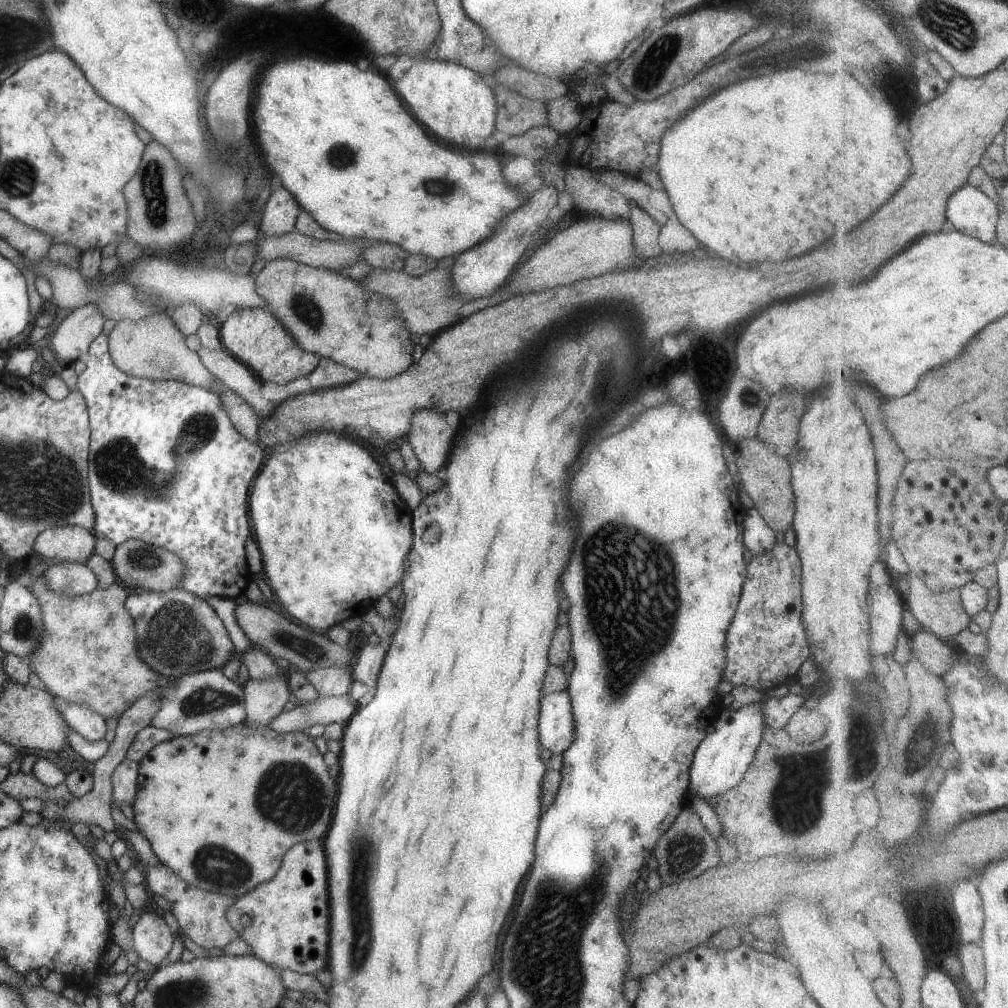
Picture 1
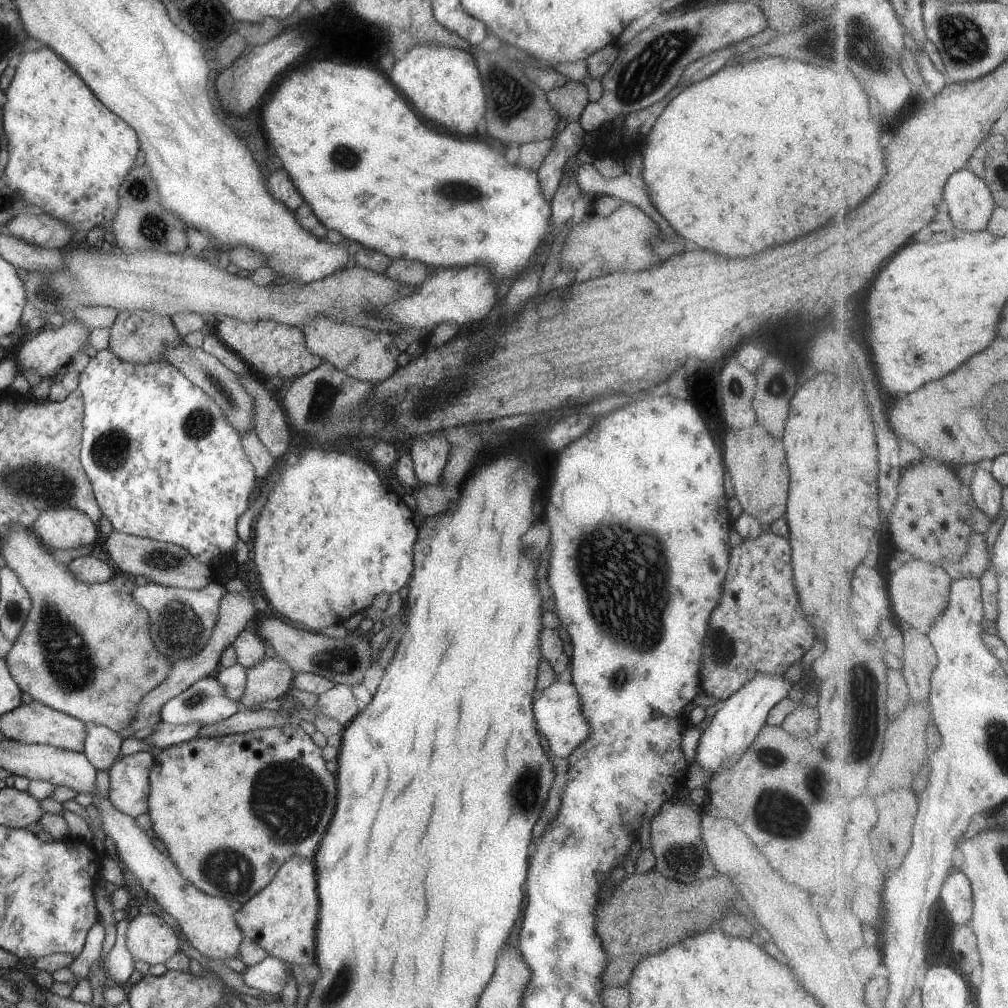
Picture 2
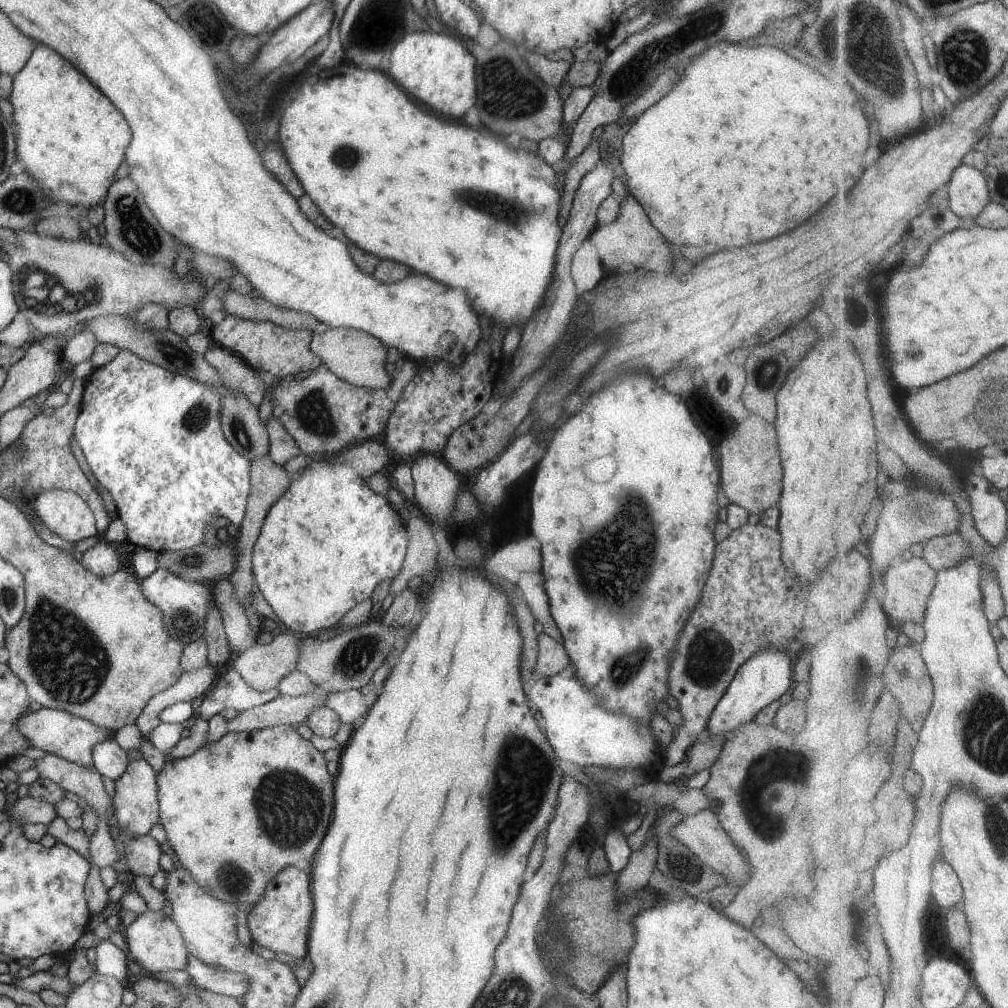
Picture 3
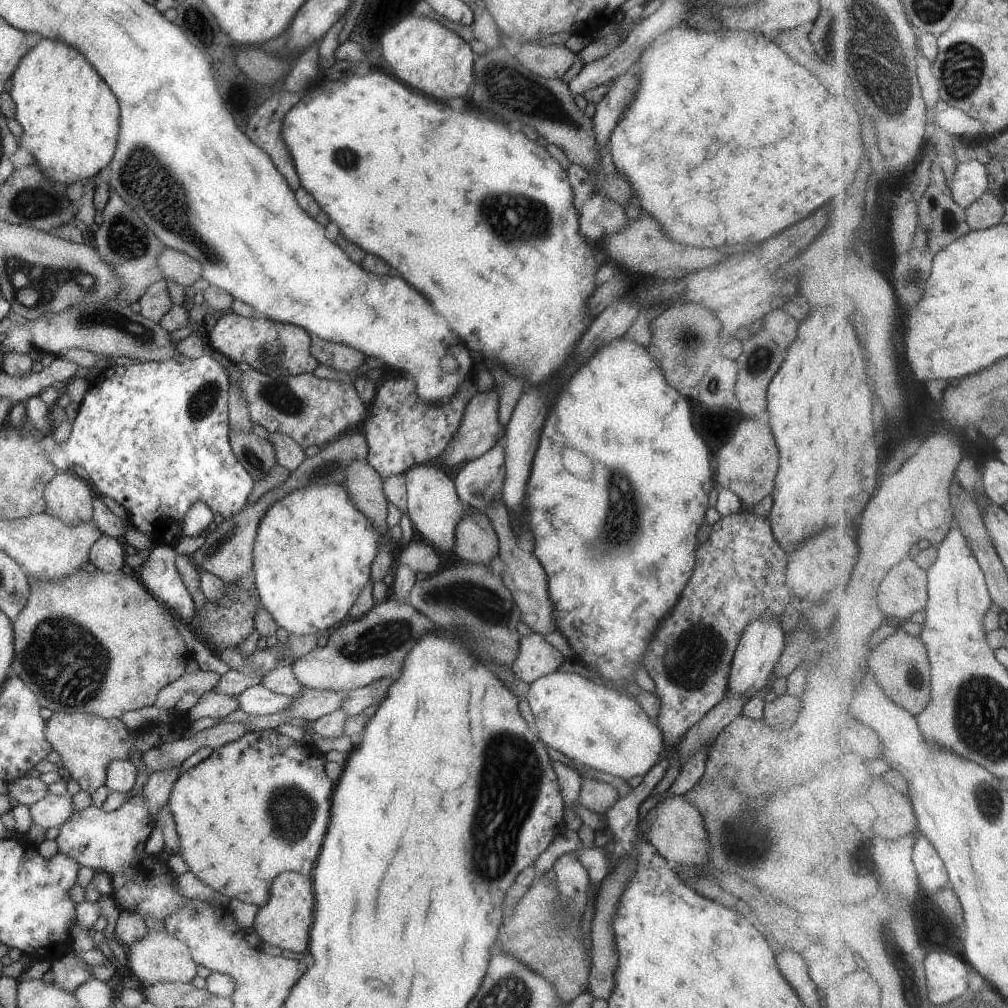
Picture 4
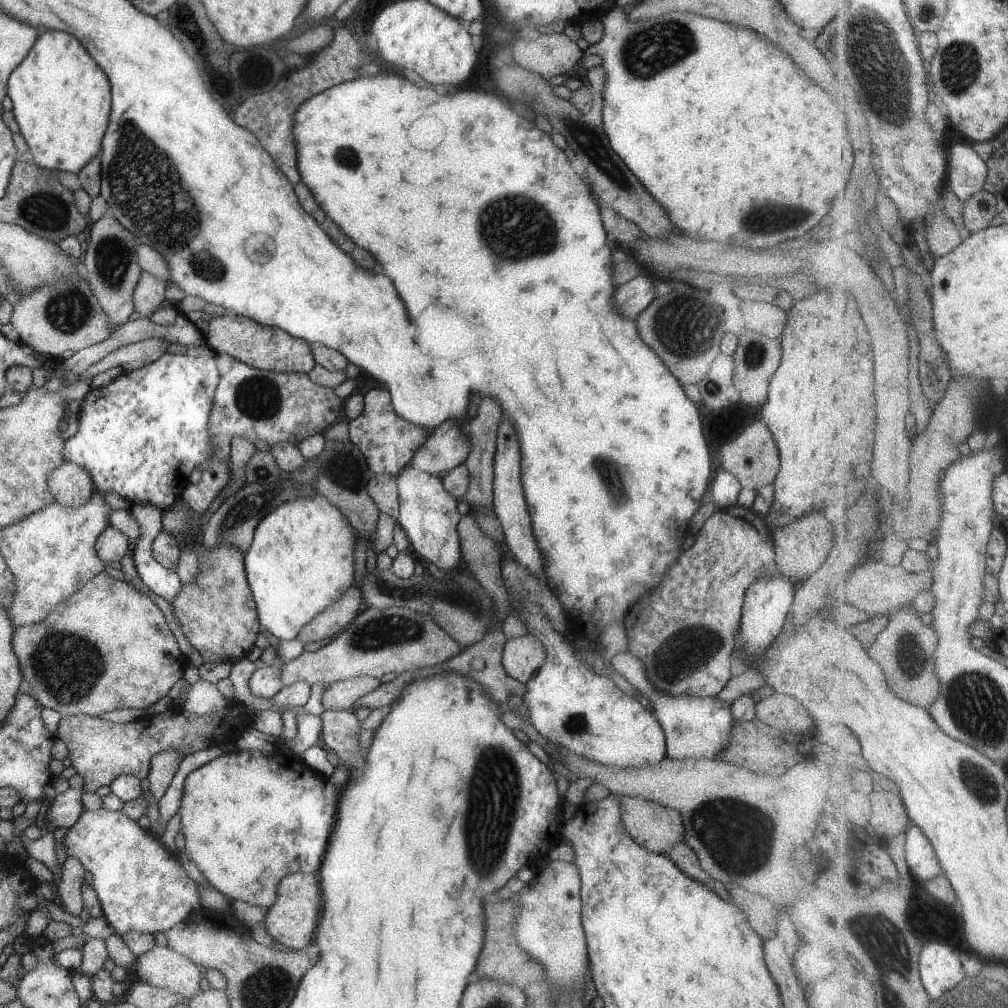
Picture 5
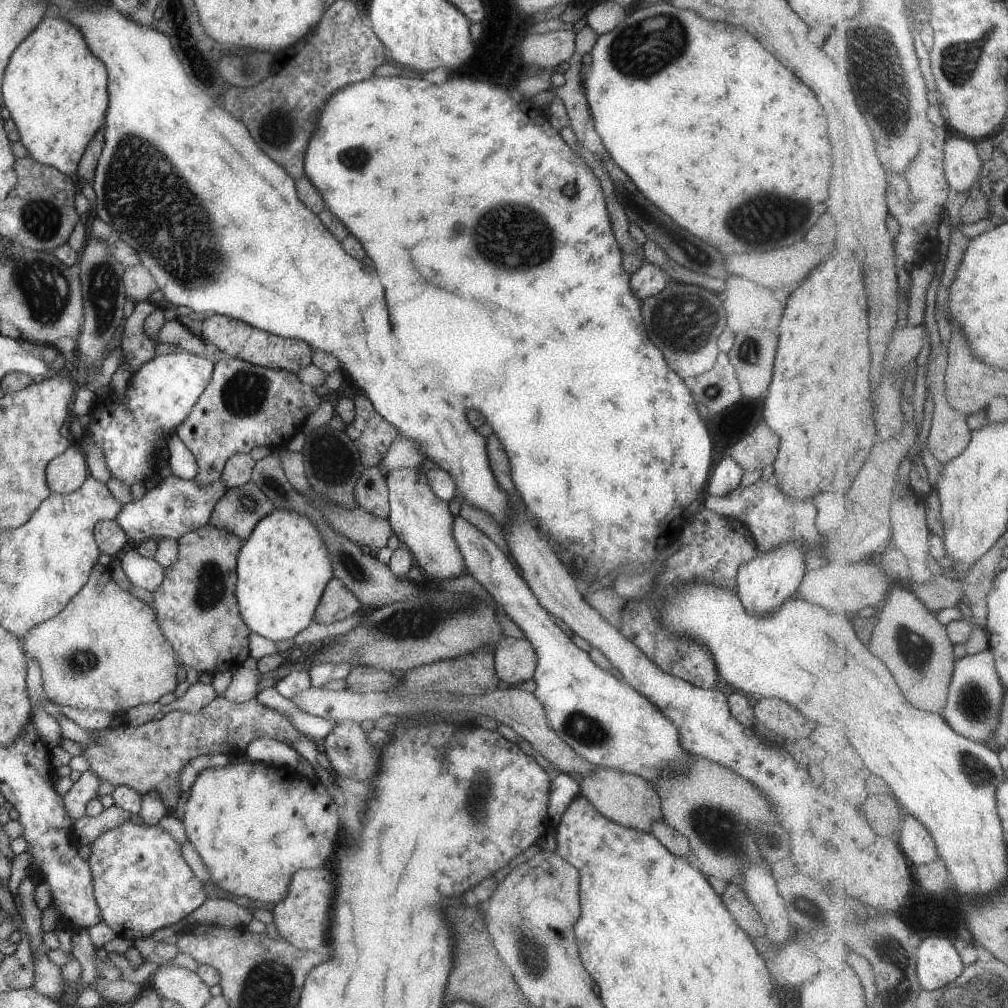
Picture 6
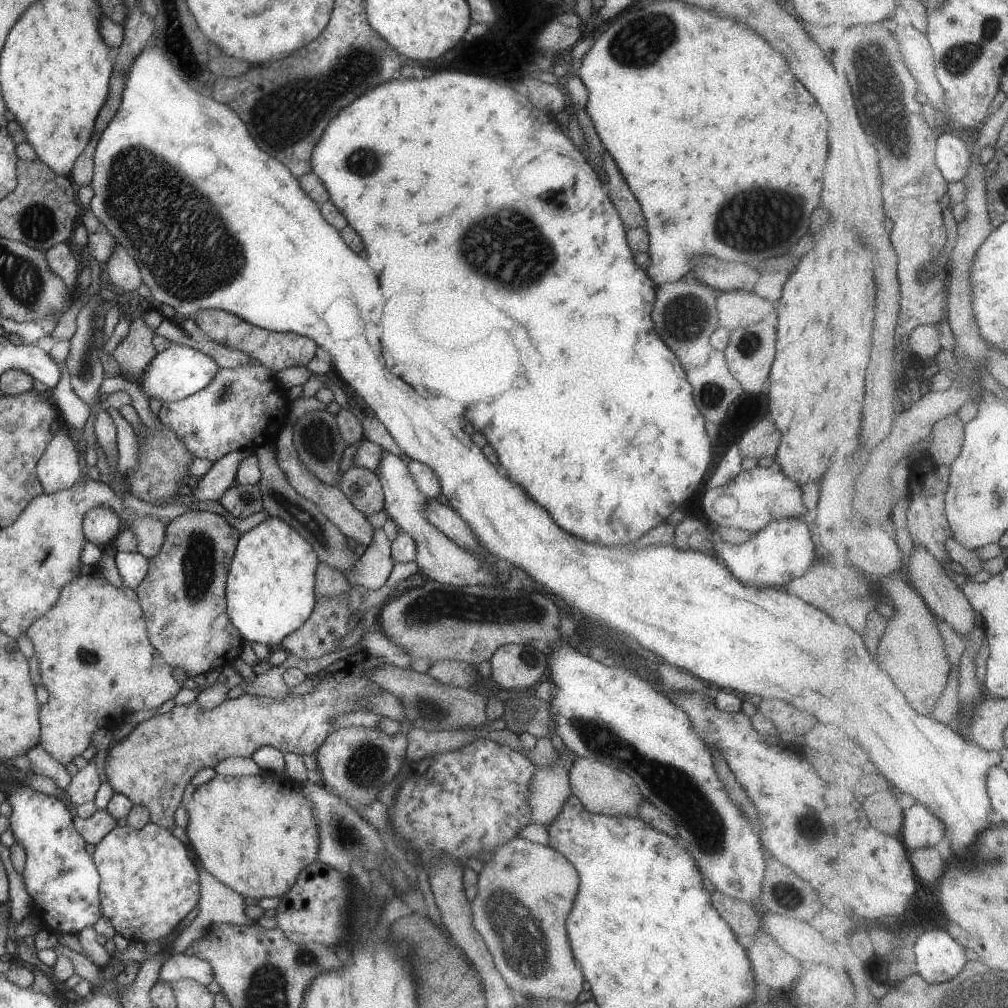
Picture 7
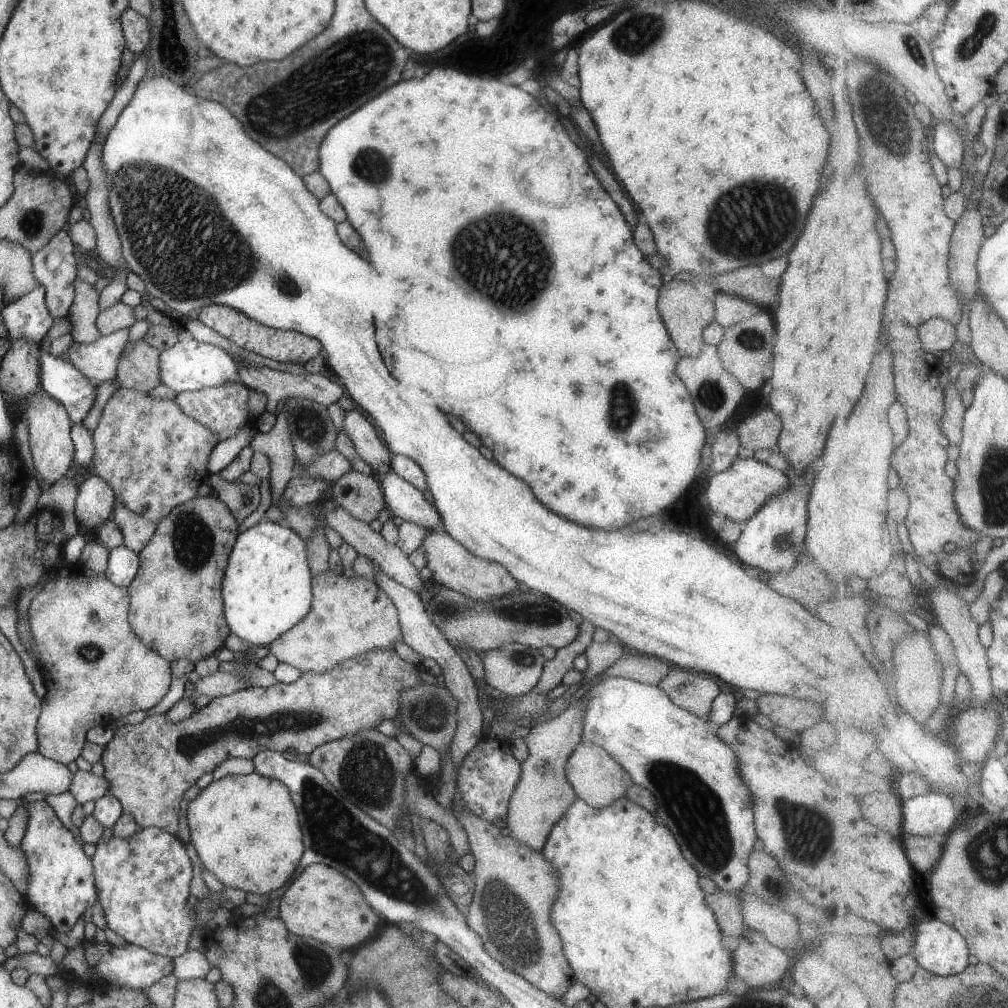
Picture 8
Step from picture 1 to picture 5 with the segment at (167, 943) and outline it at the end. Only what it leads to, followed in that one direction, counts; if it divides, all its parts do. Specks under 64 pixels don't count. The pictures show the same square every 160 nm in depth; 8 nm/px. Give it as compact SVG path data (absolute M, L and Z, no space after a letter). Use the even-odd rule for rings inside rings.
M167 945L151 947L145 954L136 957L136 973L142 983L150 984L154 987L170 990L179 995L181 1000L189 1000L195 993L200 991L199 981L203 974L199 972L196 964L191 962L184 954L176 953Z

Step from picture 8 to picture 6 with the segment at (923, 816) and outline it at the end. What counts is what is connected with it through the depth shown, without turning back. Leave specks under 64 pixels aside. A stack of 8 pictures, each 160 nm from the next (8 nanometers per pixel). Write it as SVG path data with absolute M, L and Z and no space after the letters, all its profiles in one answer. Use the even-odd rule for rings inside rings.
M911 814L904 819L897 842L913 868L930 865L940 858L938 846L930 830Z

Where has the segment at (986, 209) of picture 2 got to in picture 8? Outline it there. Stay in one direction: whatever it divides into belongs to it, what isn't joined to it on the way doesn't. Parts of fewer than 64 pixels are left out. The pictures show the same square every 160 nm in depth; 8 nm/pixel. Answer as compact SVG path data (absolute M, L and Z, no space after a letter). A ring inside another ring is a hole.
M940 121L935 124L933 147L937 157L949 168L961 168L964 164L964 137L960 135L959 127L952 123Z

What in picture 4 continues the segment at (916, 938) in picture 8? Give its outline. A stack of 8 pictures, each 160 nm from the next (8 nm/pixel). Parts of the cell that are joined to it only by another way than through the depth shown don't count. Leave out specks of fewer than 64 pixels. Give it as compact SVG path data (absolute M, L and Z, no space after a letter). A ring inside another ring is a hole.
M930 952L924 960L928 995L933 1005L946 1005L969 992L969 970L961 958Z

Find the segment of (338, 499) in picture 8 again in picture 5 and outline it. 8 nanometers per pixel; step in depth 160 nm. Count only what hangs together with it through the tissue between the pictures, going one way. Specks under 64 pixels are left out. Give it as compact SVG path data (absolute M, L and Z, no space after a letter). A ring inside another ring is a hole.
M372 474L366 482L365 488L378 511L391 515L395 519L398 513L398 492L395 477L390 474Z

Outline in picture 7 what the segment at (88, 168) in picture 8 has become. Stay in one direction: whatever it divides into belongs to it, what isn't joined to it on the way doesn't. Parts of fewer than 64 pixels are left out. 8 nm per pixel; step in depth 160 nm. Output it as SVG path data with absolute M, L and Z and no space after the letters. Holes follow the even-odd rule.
M116 242L114 250L105 263L107 277L112 284L126 292L133 292L142 283L137 265L130 254Z

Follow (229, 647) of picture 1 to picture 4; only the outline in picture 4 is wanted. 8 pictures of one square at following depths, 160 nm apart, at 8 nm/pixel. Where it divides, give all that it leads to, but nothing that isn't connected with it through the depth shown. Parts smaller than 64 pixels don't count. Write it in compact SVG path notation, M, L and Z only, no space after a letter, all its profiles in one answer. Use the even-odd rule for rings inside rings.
M157 544L134 572L144 588L165 608L175 610L183 626L192 624L194 602L174 565L176 549Z

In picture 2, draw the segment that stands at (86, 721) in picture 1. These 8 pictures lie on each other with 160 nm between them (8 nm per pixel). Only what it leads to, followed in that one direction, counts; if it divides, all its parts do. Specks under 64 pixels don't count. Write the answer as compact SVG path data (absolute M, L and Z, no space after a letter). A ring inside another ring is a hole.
M95 723L84 724L87 736L82 753L96 772L105 771L113 764L119 753L122 738L106 726Z

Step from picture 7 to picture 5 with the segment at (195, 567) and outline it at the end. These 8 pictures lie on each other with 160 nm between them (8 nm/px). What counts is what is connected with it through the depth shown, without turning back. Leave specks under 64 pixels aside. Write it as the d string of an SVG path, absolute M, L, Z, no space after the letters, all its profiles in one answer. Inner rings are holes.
M217 545L205 551L200 546L196 552L198 573L194 581L182 584L170 602L189 644L197 650L202 662L231 662L243 658L254 646L258 633L258 616L255 603L246 581L243 566L244 554L229 545Z

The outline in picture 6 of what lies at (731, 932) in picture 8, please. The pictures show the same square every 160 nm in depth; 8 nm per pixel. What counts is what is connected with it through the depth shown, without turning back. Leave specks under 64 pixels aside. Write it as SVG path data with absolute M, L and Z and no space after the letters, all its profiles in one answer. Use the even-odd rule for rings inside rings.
M729 882L720 894L722 903L734 918L737 926L744 930L752 939L765 935L765 925L761 922L756 908L748 901L744 890L739 884Z

